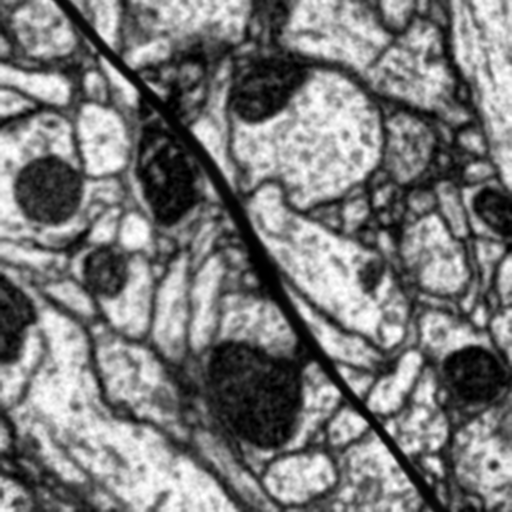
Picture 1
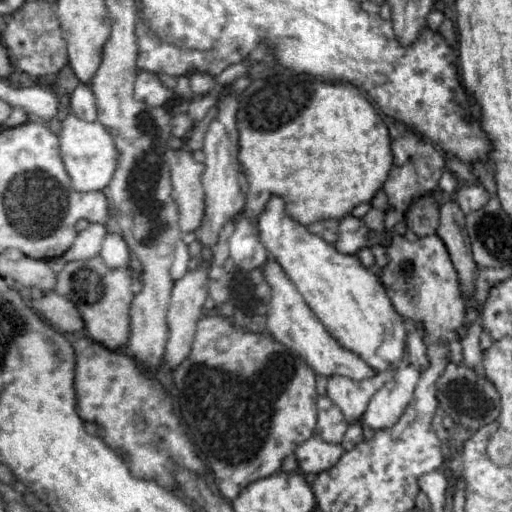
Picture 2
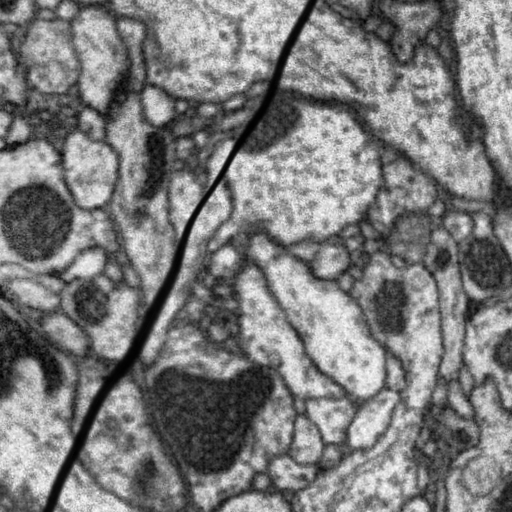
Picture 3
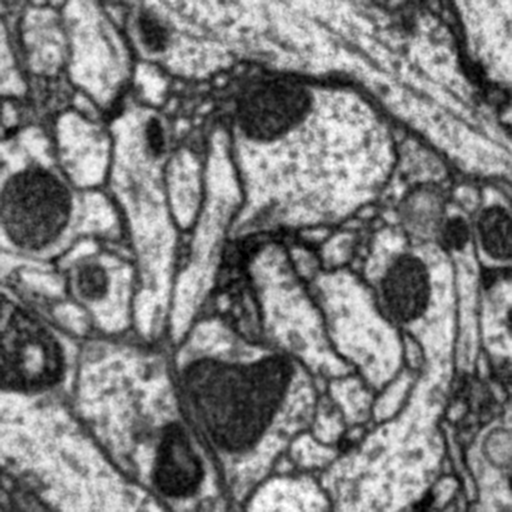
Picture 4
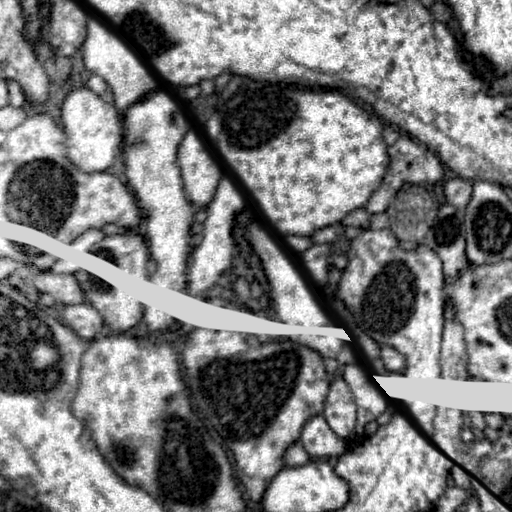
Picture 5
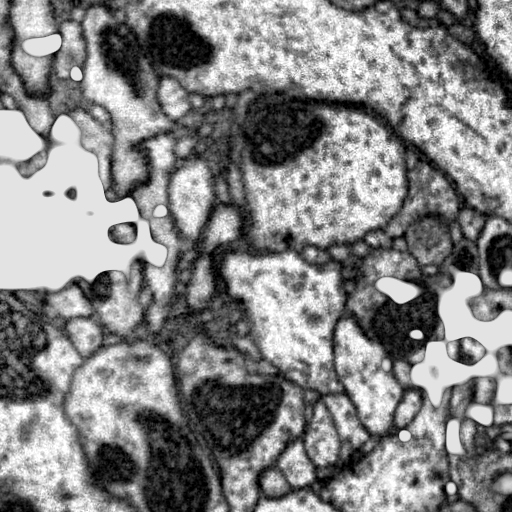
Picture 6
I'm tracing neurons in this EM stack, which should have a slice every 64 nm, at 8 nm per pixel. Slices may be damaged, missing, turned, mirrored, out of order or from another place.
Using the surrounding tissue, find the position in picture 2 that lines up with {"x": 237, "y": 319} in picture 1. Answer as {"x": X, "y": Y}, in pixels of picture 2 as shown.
{"x": 211, "y": 345}

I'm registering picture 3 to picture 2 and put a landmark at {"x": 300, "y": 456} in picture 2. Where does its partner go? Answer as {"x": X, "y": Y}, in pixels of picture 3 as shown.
{"x": 275, "y": 474}

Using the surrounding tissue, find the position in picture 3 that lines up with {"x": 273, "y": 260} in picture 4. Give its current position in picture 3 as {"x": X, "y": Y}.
{"x": 253, "y": 276}

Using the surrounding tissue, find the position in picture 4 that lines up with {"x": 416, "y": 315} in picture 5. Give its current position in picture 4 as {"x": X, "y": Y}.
{"x": 432, "y": 308}

